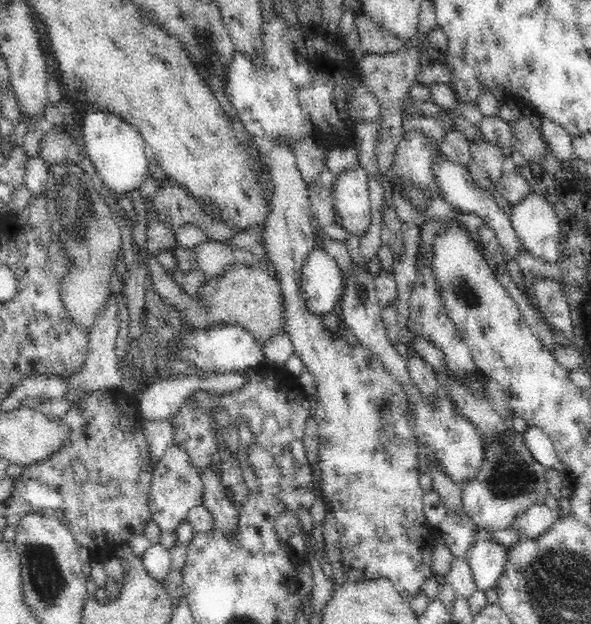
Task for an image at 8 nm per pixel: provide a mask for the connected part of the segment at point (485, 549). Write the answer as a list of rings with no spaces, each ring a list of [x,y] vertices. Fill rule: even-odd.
[[[483,539],[468,551],[467,562],[473,570],[479,590],[484,592],[497,587],[501,575],[505,575],[505,567],[508,566],[509,550],[511,546],[505,547],[491,539]]]

